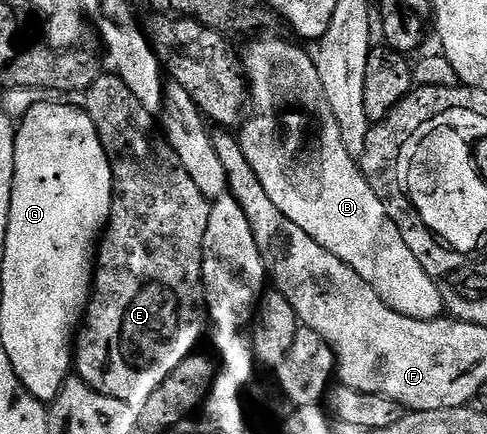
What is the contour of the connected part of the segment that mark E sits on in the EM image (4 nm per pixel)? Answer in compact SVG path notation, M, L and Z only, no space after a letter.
M103 75L88 87L84 94L84 108L96 131L100 135L100 143L108 155L108 163L112 167L114 176L114 198L110 208L110 220L100 238L100 244L96 250L96 264L94 267L94 284L90 295L90 303L86 307L86 315L80 326L80 332L76 337L76 373L82 378L88 387L92 387L100 395L108 395L120 403L128 403L133 409L141 409L144 403L148 403L148 398L152 396L152 391L184 363L191 353L199 348L198 340L204 337L208 329L208 310L206 308L206 284L202 278L202 248L204 247L204 231L208 231L208 215L212 202L192 183L192 178L188 176L188 171L184 171L184 163L180 163L180 155L170 146L166 140L165 133L162 132L159 124L153 115L136 99L132 91L128 91L128 83L116 75Z

